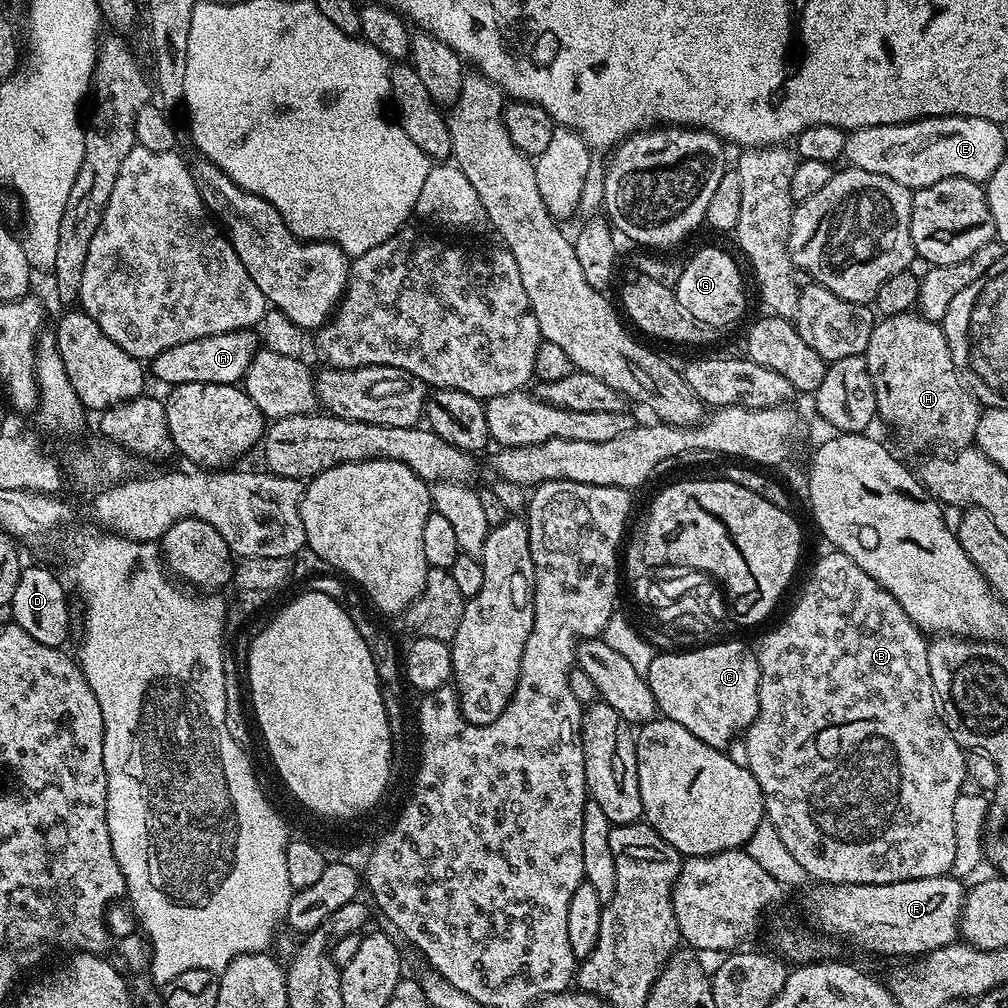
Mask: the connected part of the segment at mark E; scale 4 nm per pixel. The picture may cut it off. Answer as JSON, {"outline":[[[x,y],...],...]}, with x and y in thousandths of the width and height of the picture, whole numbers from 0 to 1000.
{"outline":[[[919,115],[902,123],[847,127],[840,132],[836,158],[844,166],[875,173],[902,188],[927,185],[938,177],[979,181],[998,157],[996,130],[978,117],[961,115]]]}

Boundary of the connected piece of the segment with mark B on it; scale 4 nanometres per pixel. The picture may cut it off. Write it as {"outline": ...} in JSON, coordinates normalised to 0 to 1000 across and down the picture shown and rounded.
{"outline":[[[825,546],[822,549],[822,552],[815,553],[807,562],[806,572],[803,573],[802,580],[799,581],[798,588],[794,591],[794,596],[787,601],[786,608],[767,627],[759,629],[758,636],[755,637],[754,643],[752,642],[750,647],[750,656],[754,662],[754,680],[752,681],[754,703],[748,712],[748,716],[740,724],[740,731],[742,730],[742,754],[740,753],[740,760],[748,768],[748,772],[758,789],[758,805],[761,816],[770,820],[772,831],[776,831],[776,835],[780,835],[780,843],[784,843],[784,847],[788,847],[788,852],[792,854],[792,859],[796,859],[796,863],[800,863],[803,870],[807,874],[810,872],[810,875],[816,875],[818,877],[886,877],[896,873],[910,873],[911,871],[927,871],[928,869],[941,868],[944,865],[946,843],[948,842],[946,796],[954,788],[954,783],[957,781],[955,778],[958,778],[958,767],[956,765],[958,746],[954,739],[944,731],[944,725],[937,719],[937,714],[933,710],[929,686],[925,680],[923,661],[921,660],[922,636],[919,634],[918,628],[914,627],[913,622],[905,616],[903,609],[899,609],[899,605],[895,605],[895,601],[891,601],[891,593],[887,593],[887,589],[883,589],[870,575],[863,573],[863,569],[859,569],[859,565],[855,565],[855,562],[851,562],[851,558],[847,558],[840,550],[832,546]]]}

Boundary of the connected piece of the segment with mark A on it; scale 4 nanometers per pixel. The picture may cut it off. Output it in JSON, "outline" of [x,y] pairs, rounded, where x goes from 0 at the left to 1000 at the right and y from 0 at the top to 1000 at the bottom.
{"outline":[[[238,325],[234,329],[208,331],[204,335],[192,335],[192,339],[181,339],[161,351],[151,354],[149,369],[166,383],[176,381],[232,381],[237,382],[246,370],[248,359],[256,348],[256,333],[253,328]]]}

